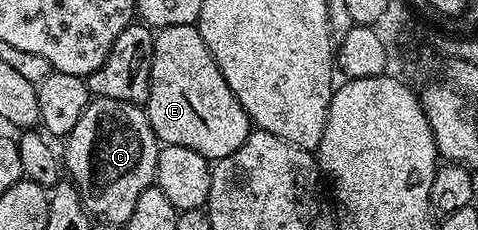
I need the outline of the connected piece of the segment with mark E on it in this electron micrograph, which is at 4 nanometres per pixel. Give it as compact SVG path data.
M194 24L172 25L154 32L150 93L144 111L162 144L188 146L211 162L240 150L252 131L250 116L240 106L240 98L232 94Z

